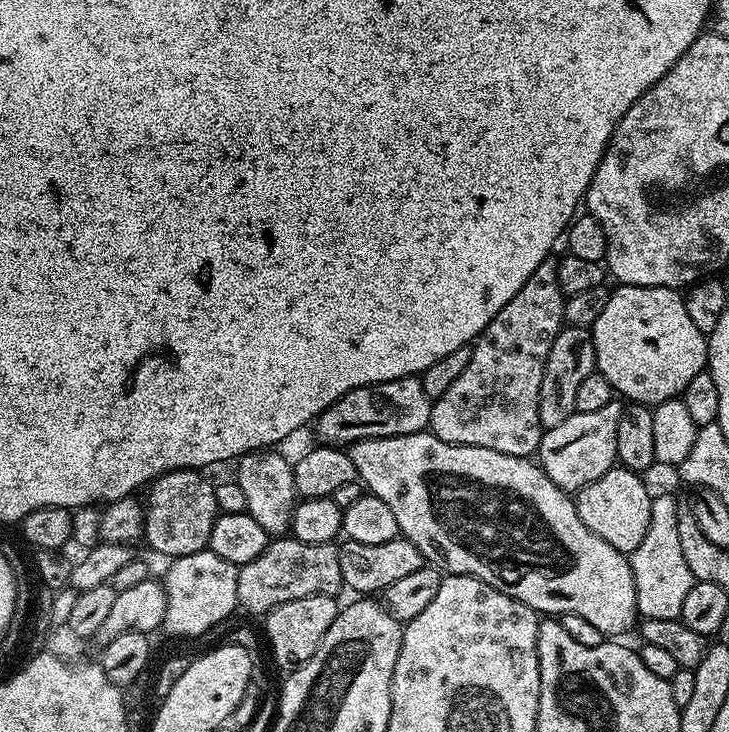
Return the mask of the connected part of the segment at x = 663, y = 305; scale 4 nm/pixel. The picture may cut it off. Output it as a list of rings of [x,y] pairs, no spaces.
[[[620,284],[609,291],[606,307],[598,314],[590,331],[596,371],[610,382],[613,393],[628,402],[655,406],[677,399],[694,374],[705,371],[708,363],[706,333],[694,326],[690,314],[686,314],[684,301],[685,297],[674,288]]]

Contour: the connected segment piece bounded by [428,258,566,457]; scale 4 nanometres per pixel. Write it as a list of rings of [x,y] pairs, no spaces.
[[[549,258],[526,278],[522,290],[494,314],[490,323],[480,331],[474,341],[470,362],[466,371],[450,385],[450,390],[432,401],[432,413],[428,428],[432,435],[442,438],[442,442],[451,444],[469,444],[482,446],[486,450],[498,450],[498,454],[531,457],[539,449],[542,429],[538,418],[538,398],[542,390],[542,374],[546,370],[546,358],[554,338],[558,338],[560,329],[565,327],[565,295],[558,286],[557,261]]]

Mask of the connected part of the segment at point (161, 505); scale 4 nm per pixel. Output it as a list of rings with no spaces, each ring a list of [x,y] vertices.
[[[179,468],[165,472],[153,480],[147,489],[148,500],[144,510],[143,539],[160,556],[175,558],[198,554],[208,548],[210,530],[218,515],[216,510],[216,484],[208,481],[203,471]]]

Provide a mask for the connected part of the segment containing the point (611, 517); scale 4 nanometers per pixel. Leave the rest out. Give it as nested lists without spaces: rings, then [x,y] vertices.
[[[613,466],[609,472],[602,474],[602,478],[590,482],[574,496],[578,518],[582,518],[582,522],[586,522],[586,526],[594,530],[602,542],[610,542],[614,550],[625,554],[633,552],[642,543],[642,538],[646,538],[646,530],[650,530],[653,493],[648,492],[644,479],[641,473]]]

